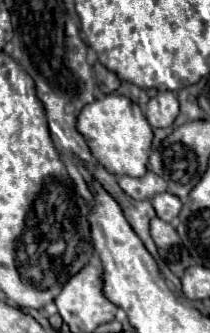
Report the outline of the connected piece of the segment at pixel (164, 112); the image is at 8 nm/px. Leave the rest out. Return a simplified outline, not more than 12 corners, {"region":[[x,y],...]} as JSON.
{"region":[[159,91],[147,103],[151,127],[169,127],[179,113],[173,91]]}

